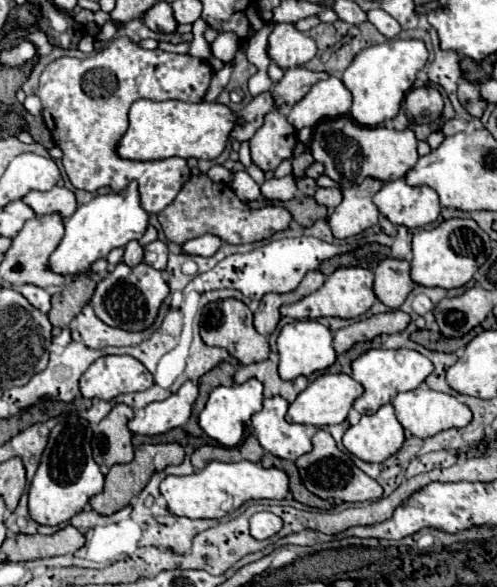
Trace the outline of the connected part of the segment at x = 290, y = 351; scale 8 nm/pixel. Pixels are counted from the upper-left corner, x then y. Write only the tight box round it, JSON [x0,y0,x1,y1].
[277,321,337,381]

